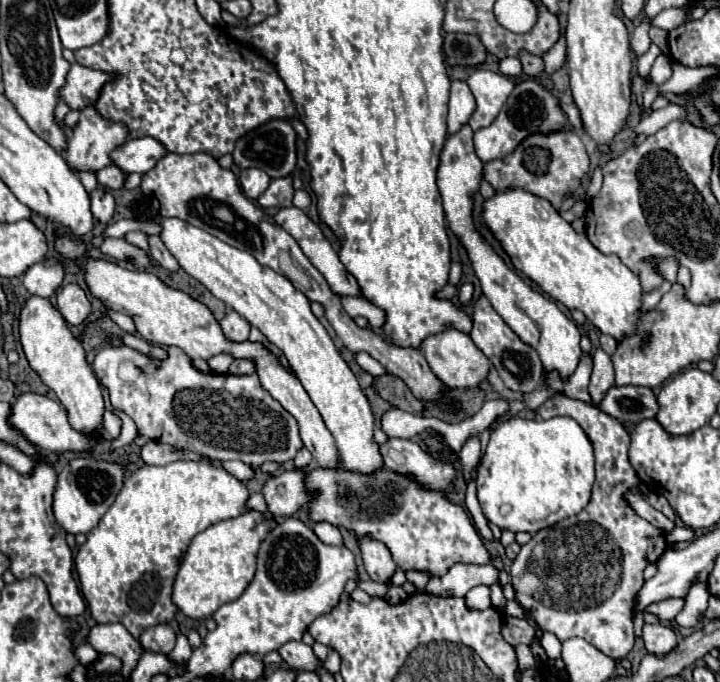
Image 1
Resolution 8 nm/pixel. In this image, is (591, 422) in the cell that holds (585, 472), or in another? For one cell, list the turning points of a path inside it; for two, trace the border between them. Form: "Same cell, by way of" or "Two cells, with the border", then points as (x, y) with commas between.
Two cells, with the border (540, 418), (552, 419), (553, 417), (567, 416), (574, 419), (587, 434), (594, 449)

